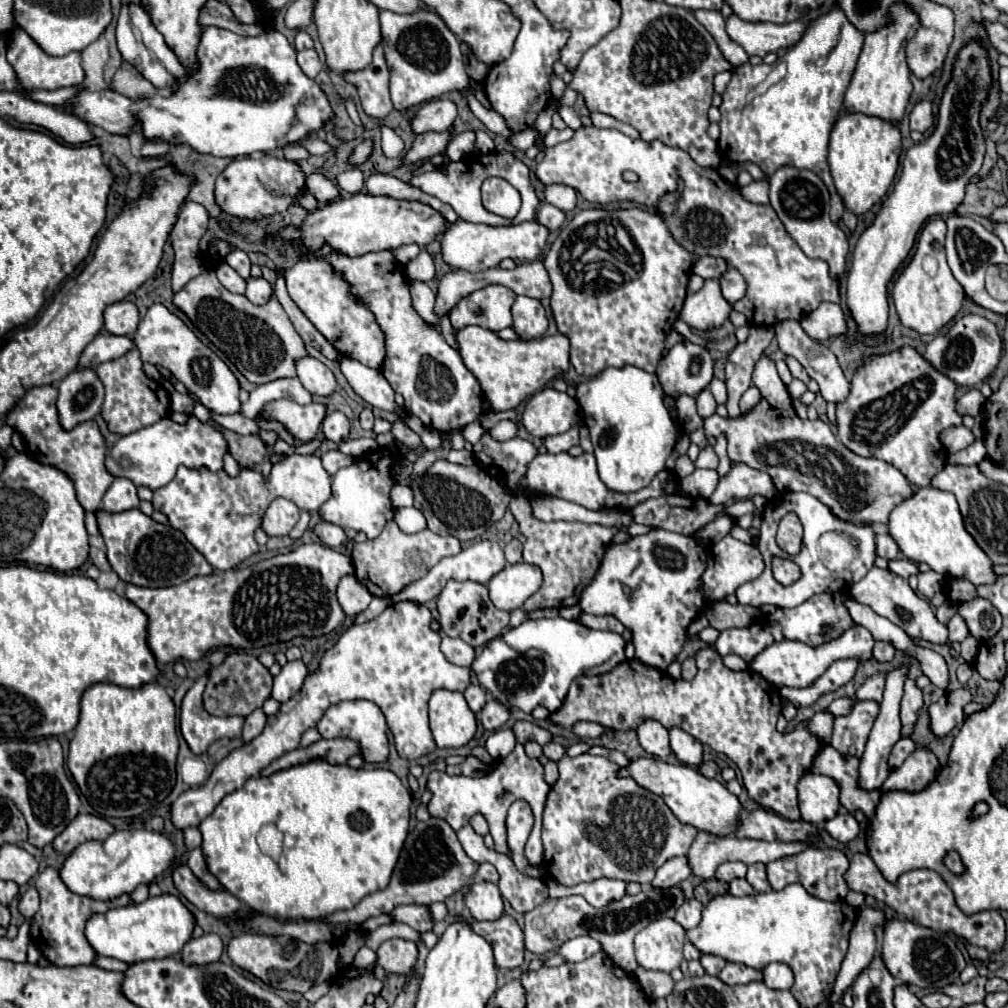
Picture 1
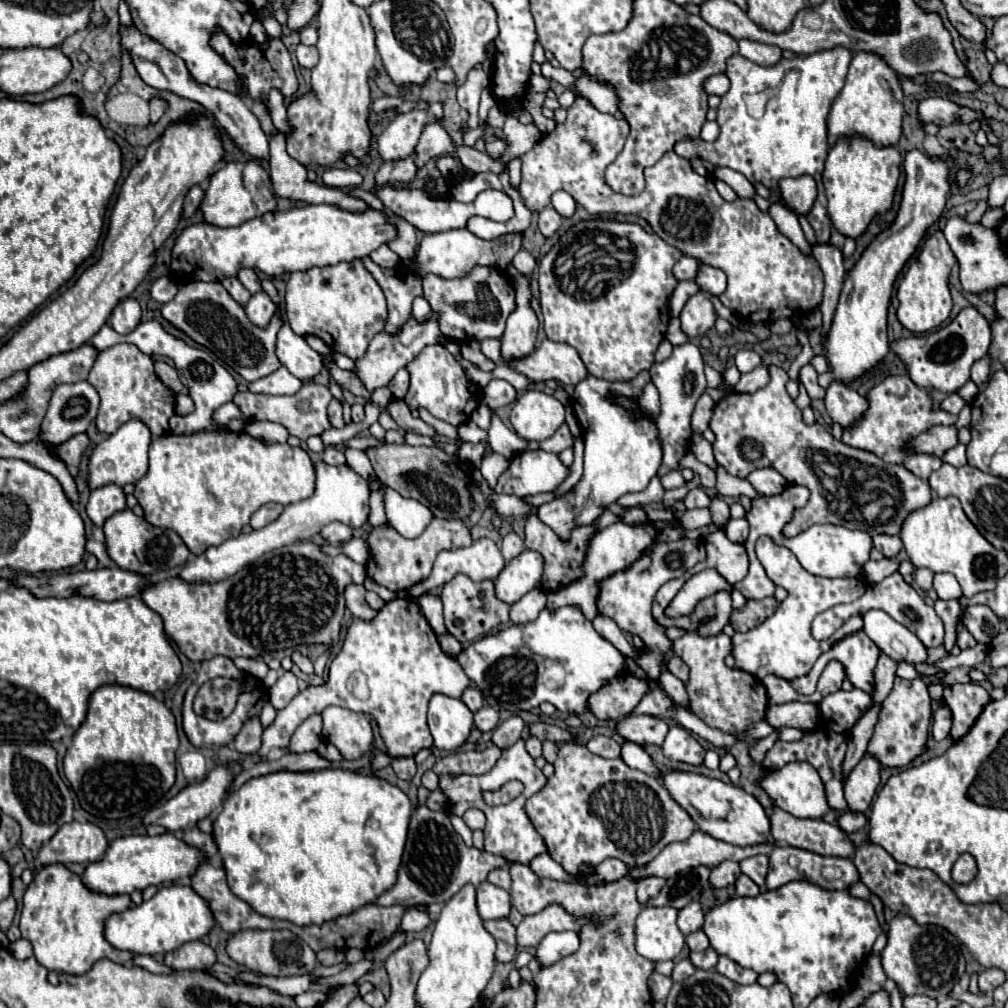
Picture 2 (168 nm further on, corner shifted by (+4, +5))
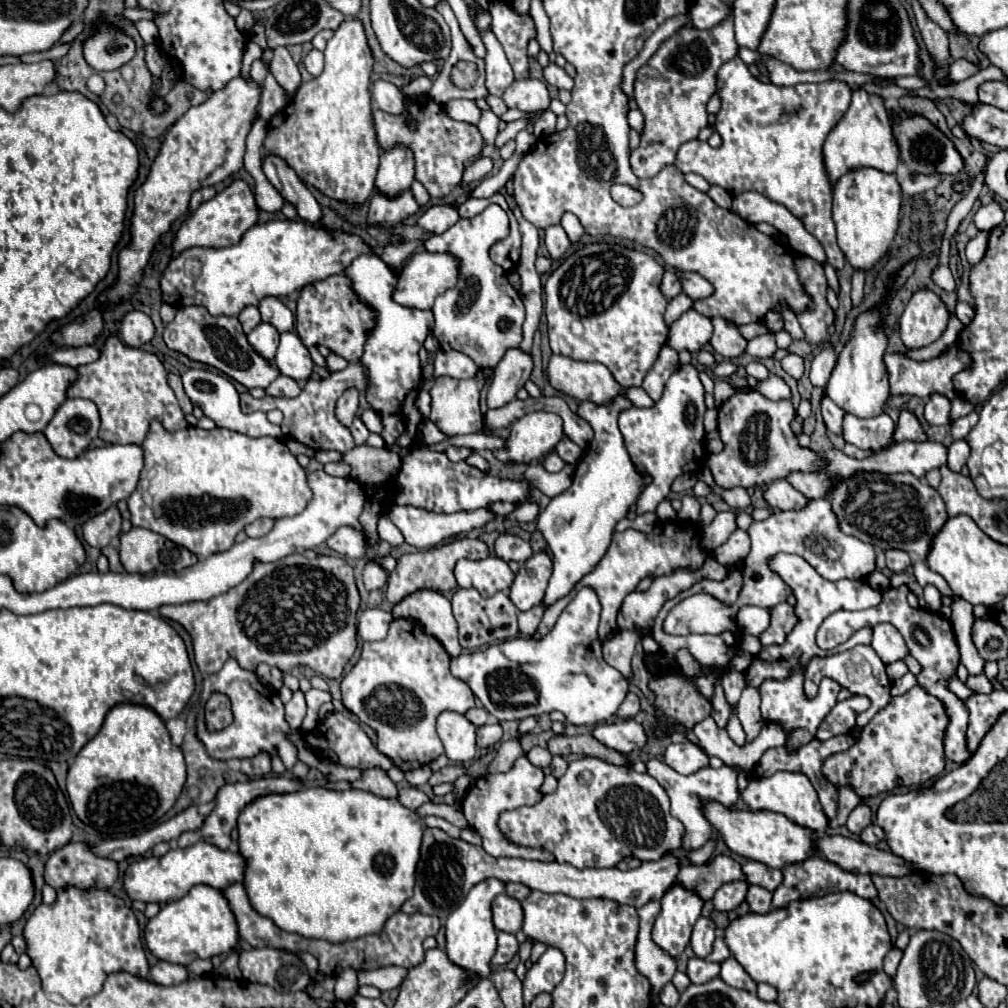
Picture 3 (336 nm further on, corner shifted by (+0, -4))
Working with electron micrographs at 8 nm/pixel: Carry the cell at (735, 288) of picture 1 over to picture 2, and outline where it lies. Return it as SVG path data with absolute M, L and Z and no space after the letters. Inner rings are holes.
M701 264L699 266L699 274L697 274L697 284L703 292L711 294L711 296L721 296L727 288L727 276L723 270Z

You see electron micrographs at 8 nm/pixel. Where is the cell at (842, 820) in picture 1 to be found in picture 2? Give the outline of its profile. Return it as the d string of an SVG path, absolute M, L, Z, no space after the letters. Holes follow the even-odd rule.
M843 812L841 816L839 816L839 820L837 820L837 824L839 824L839 828L843 830L843 832L857 832L857 830L861 830L863 826L865 826L865 822L867 822L867 818L863 816L863 814L859 814L859 812Z

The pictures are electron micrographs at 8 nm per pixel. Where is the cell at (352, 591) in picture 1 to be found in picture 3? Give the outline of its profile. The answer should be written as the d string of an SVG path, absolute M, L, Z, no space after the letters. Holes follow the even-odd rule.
M365 609L359 615L359 635L363 641L379 641L387 637L393 615L383 609Z

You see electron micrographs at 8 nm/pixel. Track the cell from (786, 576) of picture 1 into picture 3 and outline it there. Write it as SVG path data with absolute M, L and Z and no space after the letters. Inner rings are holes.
M775 555L775 559L771 559L771 569L775 573L779 573L779 577L793 589L795 597L797 597L797 605L795 605L795 613L799 617L799 623L795 625L795 629L791 631L791 635L787 637L787 641L783 645L769 645L763 647L763 651L753 659L751 667L745 673L747 685L759 687L759 683L763 683L763 679L785 679L791 669L795 667L805 667L807 659L819 655L819 657L827 657L829 653L841 653L847 651L859 643L871 643L871 629L861 629L857 631L849 641L845 641L843 645L831 649L831 651L823 651L817 647L815 643L815 633L819 629L819 625L823 623L823 619L829 613L835 613L839 609L869 609L881 603L881 591L871 589L865 581L849 581L849 579L841 579L841 581L827 581L823 579L803 557L799 555Z

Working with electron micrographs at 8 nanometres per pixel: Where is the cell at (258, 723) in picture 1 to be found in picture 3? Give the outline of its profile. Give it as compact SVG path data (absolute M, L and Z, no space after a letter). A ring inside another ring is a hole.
M259 753L251 759L243 759L241 761L241 771L251 777L251 779L259 779L271 773L271 759L267 757L267 753Z

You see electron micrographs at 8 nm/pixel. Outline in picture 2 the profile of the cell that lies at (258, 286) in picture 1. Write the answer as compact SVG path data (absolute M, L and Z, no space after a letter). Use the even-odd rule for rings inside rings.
M259 290L259 292L251 294L249 302L245 304L245 312L255 326L265 326L271 320L271 316L277 312L277 306L273 304L273 300L269 298L267 292Z

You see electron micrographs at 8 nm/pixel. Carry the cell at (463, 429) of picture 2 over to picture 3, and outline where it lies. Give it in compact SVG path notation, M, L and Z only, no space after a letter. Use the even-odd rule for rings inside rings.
M425 419L421 425L419 425L419 433L421 433L421 441L427 443L427 445L433 445L433 443L441 443L445 441L445 435L431 423L430 420Z

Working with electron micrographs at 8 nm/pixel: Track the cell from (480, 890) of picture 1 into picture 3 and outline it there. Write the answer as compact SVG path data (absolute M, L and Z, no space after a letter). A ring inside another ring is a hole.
M501 893L493 901L493 923L495 923L495 929L499 929L499 931L517 933L523 925L521 903L517 899Z

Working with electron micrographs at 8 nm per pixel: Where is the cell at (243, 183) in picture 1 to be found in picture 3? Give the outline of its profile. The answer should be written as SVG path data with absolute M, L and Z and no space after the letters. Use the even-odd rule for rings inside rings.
M235 181L233 185L229 185L227 189L217 193L213 199L201 203L201 207L197 211L193 211L181 223L181 227L175 233L173 245L171 245L171 257L179 257L179 253L183 253L185 249L191 249L191 247L223 249L223 247L235 245L243 237L243 233L247 229L251 229L255 223L257 223L257 205L255 205L253 191L249 189L249 185L245 181Z

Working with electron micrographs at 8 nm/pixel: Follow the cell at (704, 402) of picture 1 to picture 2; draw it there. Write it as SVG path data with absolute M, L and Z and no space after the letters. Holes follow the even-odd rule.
M707 392L697 400L693 416L691 416L693 432L701 434L709 426L709 420L711 420L711 414L713 414L713 406L715 406L715 402L713 402L713 398Z

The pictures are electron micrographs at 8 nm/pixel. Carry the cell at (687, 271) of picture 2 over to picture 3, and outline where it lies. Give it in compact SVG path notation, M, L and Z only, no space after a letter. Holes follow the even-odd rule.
M667 267L665 269L665 275L661 279L661 293L667 297L667 299L673 299L681 293L681 287L679 287L679 279L675 275L675 269L673 267Z

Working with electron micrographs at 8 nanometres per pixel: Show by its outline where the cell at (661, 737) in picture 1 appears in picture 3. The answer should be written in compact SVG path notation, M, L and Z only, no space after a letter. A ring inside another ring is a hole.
M619 719L611 723L599 723L593 729L593 737L601 741L605 747L621 751L621 753L631 753L641 749L647 743L647 735L643 727L633 721L633 719Z

